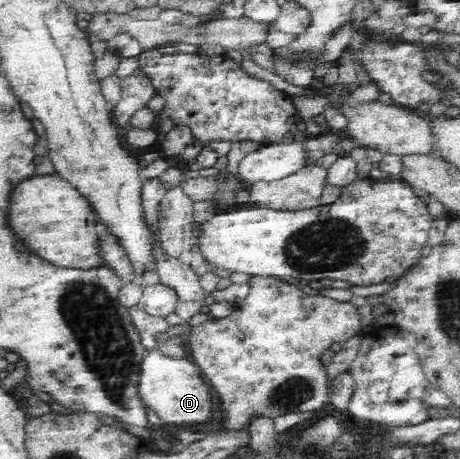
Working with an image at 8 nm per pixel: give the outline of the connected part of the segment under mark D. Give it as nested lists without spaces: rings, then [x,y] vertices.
[[[148,350],[140,361],[137,393],[144,406],[154,410],[165,424],[206,424],[214,417],[212,388],[203,382],[200,369],[194,361],[185,358],[170,358],[156,350]]]

